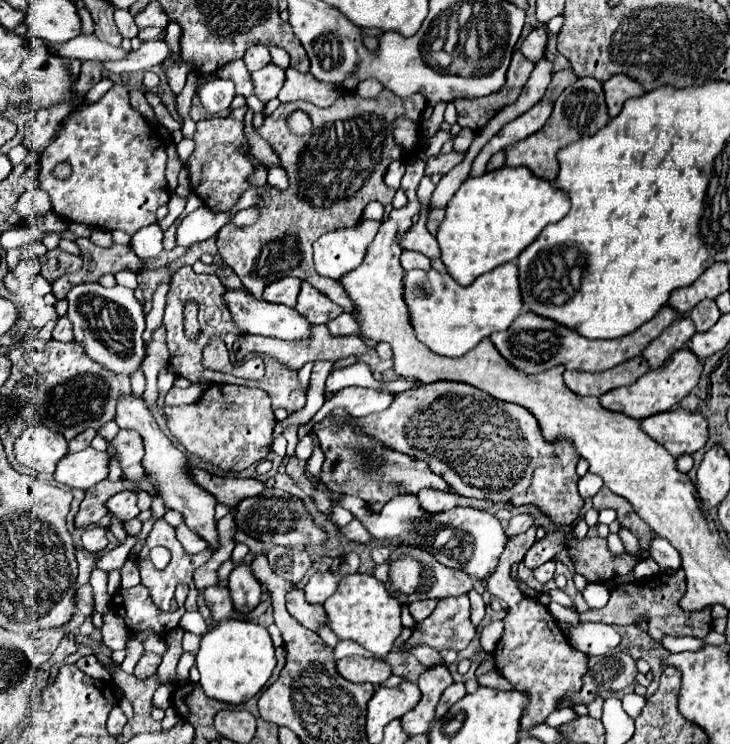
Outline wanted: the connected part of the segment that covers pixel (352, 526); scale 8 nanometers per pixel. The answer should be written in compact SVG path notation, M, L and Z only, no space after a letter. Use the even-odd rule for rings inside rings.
M353 518L353 520L349 522L349 526L341 528L341 532L345 534L345 538L349 538L349 540L353 540L353 542L361 542L361 544L369 544L369 542L371 542L369 532L361 526L361 522L359 522L357 518Z

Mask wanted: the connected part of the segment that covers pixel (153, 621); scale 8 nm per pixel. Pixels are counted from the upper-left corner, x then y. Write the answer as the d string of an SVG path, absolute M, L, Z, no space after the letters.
M143 584L129 590L119 590L111 600L111 608L123 616L129 630L141 632L145 628L153 628L161 636L177 628L185 612L183 602L179 604L177 612L163 612L159 606L155 606L151 594L147 588L143 588Z

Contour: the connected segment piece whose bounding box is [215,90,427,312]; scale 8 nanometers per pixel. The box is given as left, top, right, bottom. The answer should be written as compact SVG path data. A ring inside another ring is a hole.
M383 90L375 100L365 100L359 94L343 94L329 108L315 108L303 100L281 104L265 118L263 126L255 128L255 132L279 154L281 166L291 180L291 188L287 192L271 190L271 194L259 202L263 214L257 224L247 228L225 224L217 232L215 242L225 264L235 270L241 282L257 298L261 298L267 284L285 276L295 276L309 280L319 292L343 306L345 312L351 312L351 300L347 300L343 284L315 272L311 246L319 236L331 230L355 226L367 206L367 190L371 198L375 190L377 198L379 190L390 188L384 182L387 166L393 160L407 156L399 150L399 144L393 142L393 120L421 120L425 106L427 102L421 94L399 98L391 90ZM293 110L303 110L313 120L313 130L305 136L295 136L285 126L285 118Z

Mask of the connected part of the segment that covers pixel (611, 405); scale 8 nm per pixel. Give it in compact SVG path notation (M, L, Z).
M681 348L681 350L673 352L663 366L649 370L635 384L613 388L611 392L605 392L599 400L607 410L623 412L635 420L647 418L651 414L671 410L681 398L685 398L697 386L701 372L703 372L703 362L689 348Z

